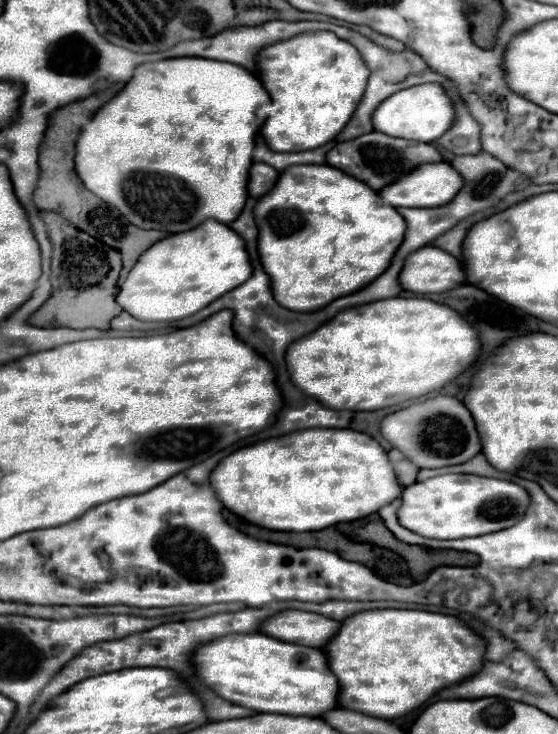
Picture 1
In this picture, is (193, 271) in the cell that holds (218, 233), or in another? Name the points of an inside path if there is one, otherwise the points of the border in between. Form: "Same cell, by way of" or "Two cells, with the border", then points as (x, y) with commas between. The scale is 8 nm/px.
Same cell, by way of (203, 249)

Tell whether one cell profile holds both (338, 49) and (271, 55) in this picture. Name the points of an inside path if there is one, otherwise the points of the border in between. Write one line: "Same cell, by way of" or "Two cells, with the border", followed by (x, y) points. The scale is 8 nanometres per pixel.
Same cell, by way of (319, 39)

